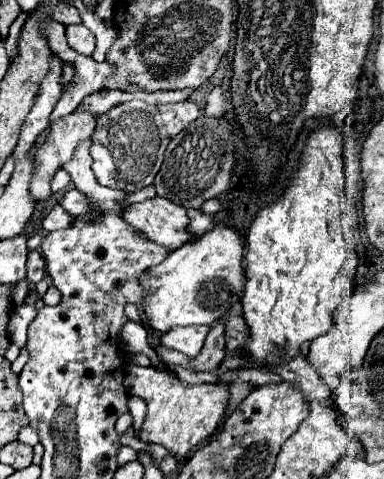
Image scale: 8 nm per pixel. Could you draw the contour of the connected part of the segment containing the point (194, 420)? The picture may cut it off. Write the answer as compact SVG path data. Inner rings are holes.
M129 365L125 369L123 385L127 387L129 395L143 397L147 403L139 439L143 443L163 445L177 459L187 457L191 447L215 433L217 423L223 419L225 407L229 403L227 385L185 385L175 373L165 369Z

